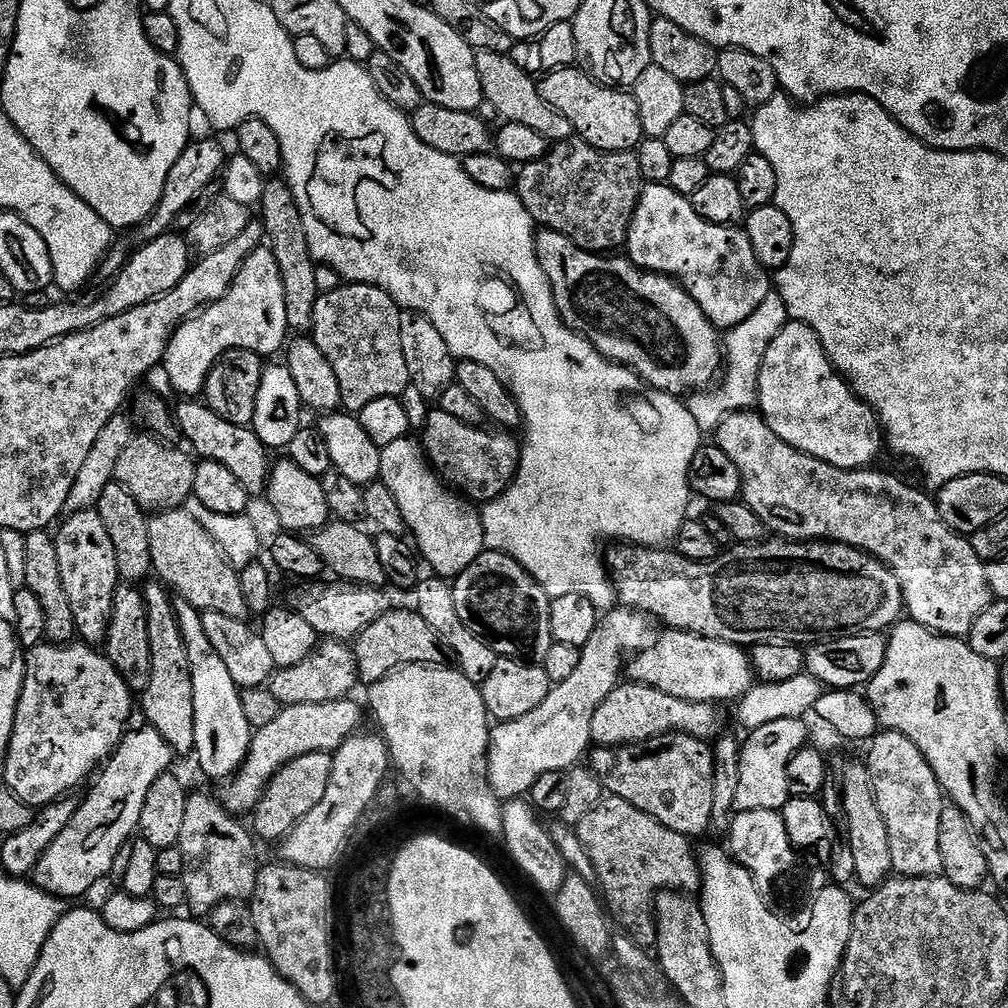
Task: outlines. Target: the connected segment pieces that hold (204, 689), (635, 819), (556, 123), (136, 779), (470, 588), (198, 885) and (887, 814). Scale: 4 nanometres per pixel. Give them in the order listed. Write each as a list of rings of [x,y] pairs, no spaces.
[[[177,599],[175,601],[178,626],[182,630],[182,642],[186,642],[186,655],[190,658],[190,674],[194,682],[194,742],[196,750],[195,759],[200,759],[200,768],[212,780],[219,782],[231,781],[236,772],[243,766],[244,759],[248,757],[248,747],[252,744],[254,729],[246,722],[246,714],[242,710],[241,688],[230,678],[230,669],[218,650],[214,650],[210,638],[206,638],[206,626],[202,626],[202,614],[190,602]]]
[[[608,796],[574,831],[580,836],[590,862],[594,862],[596,884],[603,893],[602,903],[623,935],[629,936],[638,947],[651,949],[656,943],[656,893],[679,890],[685,894],[700,891],[700,861],[693,841],[678,834],[662,822],[650,818],[638,806],[617,796]]]
[[[500,50],[477,51],[476,69],[480,79],[480,88],[484,92],[484,100],[494,106],[501,121],[530,126],[530,130],[538,130],[538,134],[542,134],[542,138],[550,142],[566,140],[573,135],[570,122],[566,122],[566,118],[562,118],[558,110],[554,110],[545,102],[537,81],[519,68],[512,61],[511,55]]]
[[[147,726],[135,728],[124,733],[116,751],[99,769],[96,785],[89,790],[84,801],[79,801],[66,830],[62,830],[62,834],[50,842],[46,854],[42,854],[34,873],[37,888],[59,896],[65,902],[71,902],[75,896],[86,895],[103,876],[111,873],[118,850],[125,848],[133,839],[140,826],[142,806],[146,806],[150,786],[154,786],[154,782],[171,769],[168,767],[174,761],[170,746],[166,746],[158,730]]]
[[[485,550],[452,584],[454,607],[462,626],[470,630],[497,657],[505,660],[543,662],[554,643],[550,630],[550,597],[514,558],[505,552]]]
[[[189,795],[186,802],[186,822],[182,822],[179,848],[184,859],[184,875],[186,886],[186,908],[193,917],[204,918],[213,912],[222,902],[231,900],[251,901],[254,894],[256,879],[262,867],[262,860],[256,857],[256,844],[253,833],[248,832],[239,824],[233,813],[225,812],[223,805],[217,799],[208,796]]]
[[[877,731],[868,746],[866,763],[874,786],[874,798],[878,802],[878,810],[882,810],[882,819],[886,822],[886,834],[890,834],[890,858],[893,873],[898,876],[941,875],[944,867],[942,866],[940,830],[946,797],[934,770],[926,762],[922,750],[918,750],[918,746],[914,746],[914,742],[910,742],[910,738],[906,738],[901,732]]]

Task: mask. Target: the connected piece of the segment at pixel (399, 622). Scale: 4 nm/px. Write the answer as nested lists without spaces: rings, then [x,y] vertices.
[[[400,608],[390,610],[382,614],[362,634],[354,641],[354,651],[356,654],[356,670],[359,679],[365,685],[378,682],[386,678],[398,668],[403,668],[406,664],[439,664],[445,663],[446,649],[444,641],[433,628],[415,610]]]

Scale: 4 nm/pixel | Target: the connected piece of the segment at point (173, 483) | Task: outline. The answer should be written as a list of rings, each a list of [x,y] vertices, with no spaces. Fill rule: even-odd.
[[[138,434],[130,446],[122,450],[122,458],[118,458],[115,483],[126,486],[134,502],[138,502],[148,514],[183,509],[194,496],[197,461],[183,447],[175,448],[168,443],[172,442],[165,442],[152,434]]]

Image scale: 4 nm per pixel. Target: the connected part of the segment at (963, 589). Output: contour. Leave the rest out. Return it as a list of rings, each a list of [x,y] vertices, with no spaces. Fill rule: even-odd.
[[[756,410],[732,412],[723,417],[723,420],[714,431],[714,437],[716,437],[716,440],[714,440],[715,447],[720,448],[722,454],[726,454],[726,458],[730,458],[730,462],[734,462],[734,466],[738,466],[743,502],[761,519],[769,533],[797,542],[832,540],[835,544],[849,544],[875,556],[898,578],[898,582],[902,586],[907,615],[914,623],[926,626],[930,632],[938,632],[942,636],[950,636],[953,635],[954,629],[952,629],[952,624],[948,619],[957,620],[958,623],[968,626],[978,618],[978,614],[982,614],[984,608],[988,607],[990,593],[987,587],[984,587],[986,585],[985,561],[980,560],[978,554],[974,554],[971,543],[961,533],[956,532],[953,528],[947,528],[939,520],[936,514],[936,501],[927,491],[924,491],[925,493],[919,492],[918,489],[911,488],[908,484],[903,484],[898,477],[891,476],[888,472],[872,472],[876,470],[873,470],[871,467],[839,468],[838,466],[830,466],[810,454],[802,454],[798,450],[791,448],[786,442],[782,442],[782,438],[778,438],[778,434],[774,434],[774,430],[770,430],[770,426],[766,423],[764,417]]]

